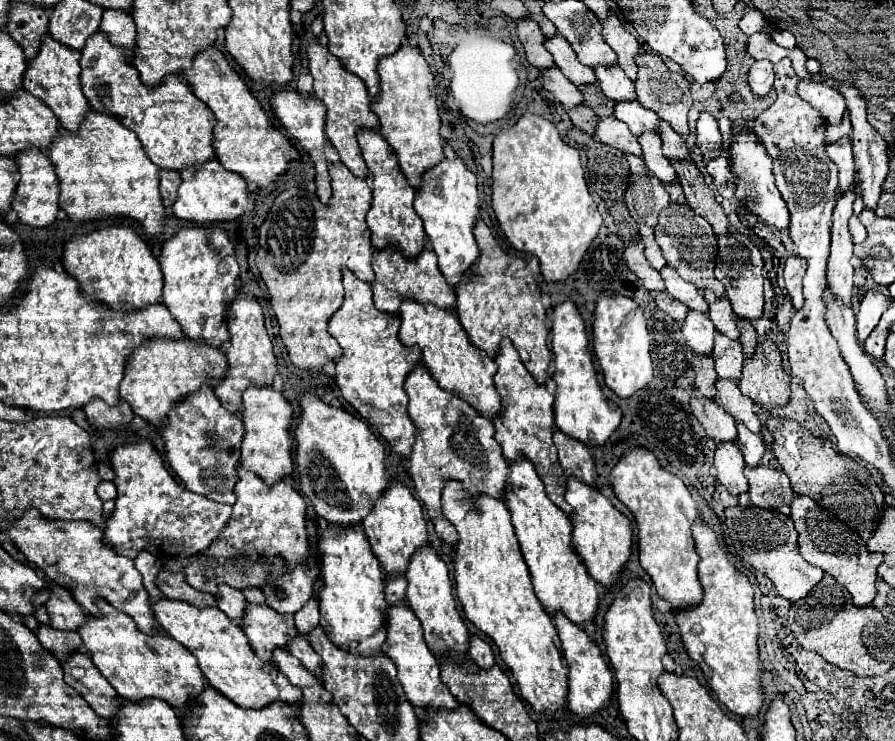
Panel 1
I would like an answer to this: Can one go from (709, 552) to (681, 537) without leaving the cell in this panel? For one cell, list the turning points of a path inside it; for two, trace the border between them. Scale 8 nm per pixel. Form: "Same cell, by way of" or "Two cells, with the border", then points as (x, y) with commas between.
Two cells, with the border (674, 612), (697, 606), (703, 598), (704, 589), (698, 574), (698, 564), (701, 558), (698, 552), (696, 552), (695, 540), (691, 531), (700, 521)

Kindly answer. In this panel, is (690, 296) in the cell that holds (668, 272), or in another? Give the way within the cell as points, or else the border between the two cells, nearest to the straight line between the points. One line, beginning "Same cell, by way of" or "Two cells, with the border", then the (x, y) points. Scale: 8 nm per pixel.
Same cell, by way of (676, 286)

